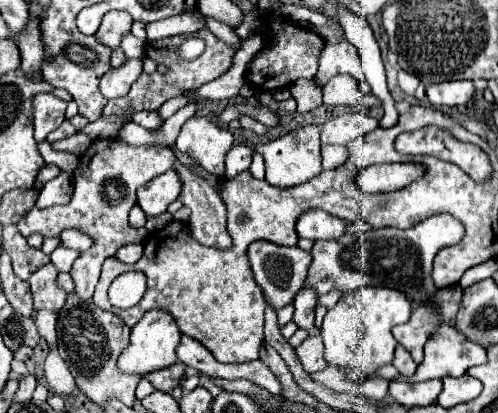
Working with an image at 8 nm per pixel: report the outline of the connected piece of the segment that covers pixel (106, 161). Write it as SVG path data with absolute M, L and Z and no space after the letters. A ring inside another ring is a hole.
M108 138L108 140L96 140L84 156L80 156L80 166L74 172L74 196L70 204L66 206L52 206L40 210L38 206L32 206L18 222L16 228L24 236L30 236L32 232L40 232L44 238L58 236L64 228L76 228L84 234L94 238L92 254L80 256L80 270L72 270L72 278L76 284L78 296L82 300L92 300L100 268L106 258L114 256L114 250L138 242L142 244L148 236L146 230L134 230L128 224L128 212L136 204L136 190L138 186L150 182L158 174L172 168L176 156L168 146L160 144L144 144L144 146L130 146L122 138Z

